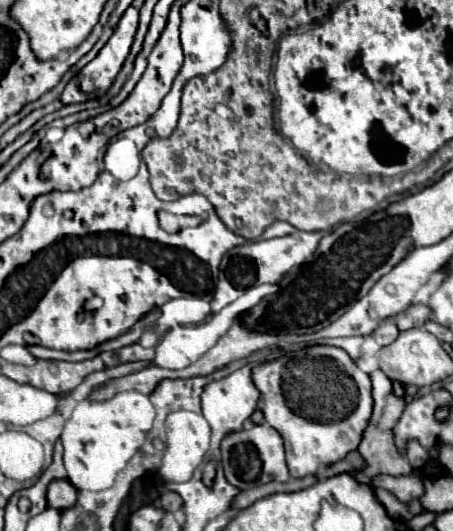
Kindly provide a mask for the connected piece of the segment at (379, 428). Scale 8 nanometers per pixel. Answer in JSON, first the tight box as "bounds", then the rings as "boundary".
{"bounds":[354,369,412,483],"boundary":[[[376,369],[372,375],[372,399],[374,399],[374,409],[372,409],[372,417],[370,417],[370,423],[362,435],[362,441],[360,441],[360,447],[358,451],[362,453],[362,457],[366,459],[366,467],[358,473],[354,473],[354,477],[362,483],[370,483],[374,475],[382,475],[382,473],[388,473],[388,475],[408,475],[412,471],[410,463],[398,453],[396,445],[394,445],[394,427],[404,411],[404,399],[398,399],[394,393],[392,393],[392,381],[380,371]]]}

